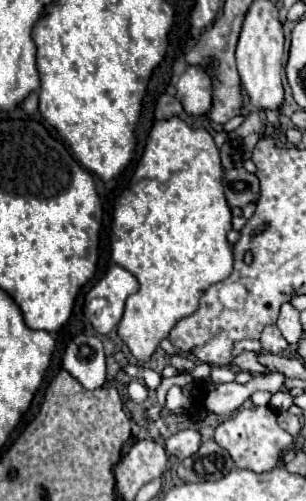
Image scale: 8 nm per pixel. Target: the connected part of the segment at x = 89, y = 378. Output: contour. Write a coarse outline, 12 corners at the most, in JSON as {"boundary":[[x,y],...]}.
{"boundary":[[76,335],[62,365],[86,389],[106,379],[96,335]]}

